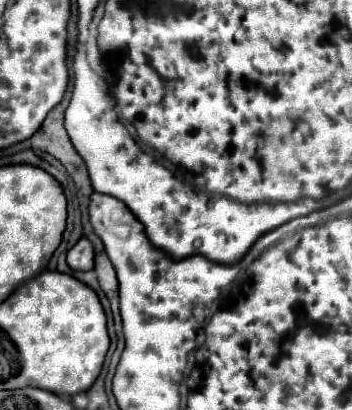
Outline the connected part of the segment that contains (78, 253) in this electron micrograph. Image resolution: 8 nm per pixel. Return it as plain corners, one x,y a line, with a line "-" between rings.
85,236
67,252
67,264
71,270
93,270
93,244

